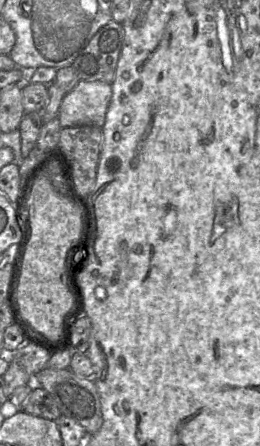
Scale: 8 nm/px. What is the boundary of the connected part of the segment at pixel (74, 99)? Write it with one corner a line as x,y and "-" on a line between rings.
79,81
62,100
58,119
62,128
94,125
102,128
112,97
112,86
103,81

